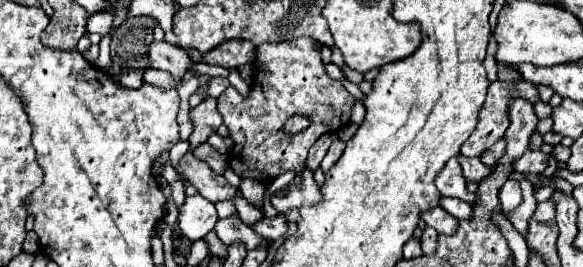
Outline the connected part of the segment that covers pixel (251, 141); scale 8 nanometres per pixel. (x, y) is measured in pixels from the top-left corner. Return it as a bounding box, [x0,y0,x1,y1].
[217,38,355,182]

